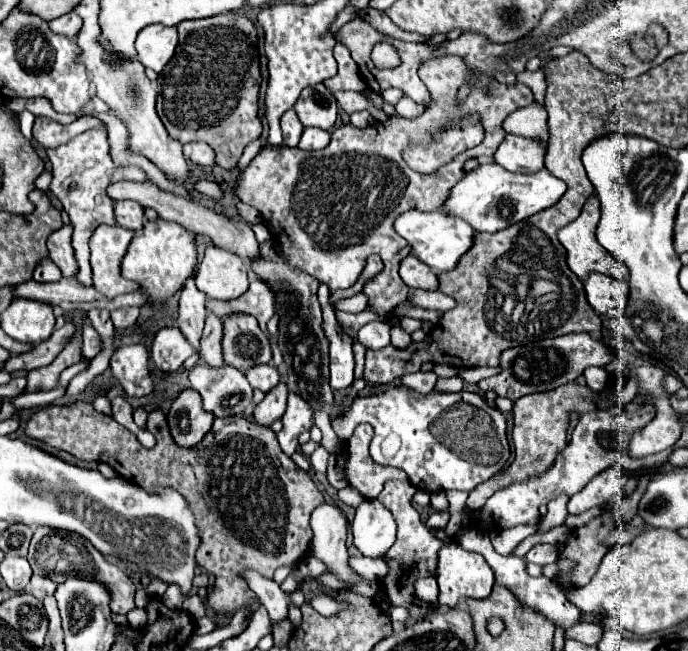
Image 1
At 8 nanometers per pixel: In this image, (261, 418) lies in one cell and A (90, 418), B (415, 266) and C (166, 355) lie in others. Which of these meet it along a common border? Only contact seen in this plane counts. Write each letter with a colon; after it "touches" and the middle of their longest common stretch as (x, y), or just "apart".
A: touches (260, 425)
B: apart
C: apart

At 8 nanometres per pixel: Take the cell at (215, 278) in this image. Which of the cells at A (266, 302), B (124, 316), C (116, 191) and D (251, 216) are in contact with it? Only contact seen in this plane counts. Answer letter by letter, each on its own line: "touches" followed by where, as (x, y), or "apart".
A: touches (232, 299)
B: apart
C: touches (231, 252)
D: apart

